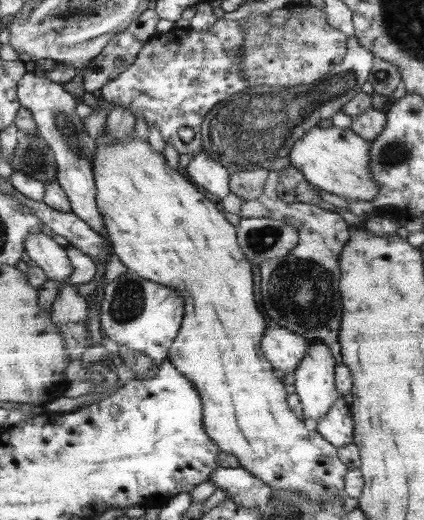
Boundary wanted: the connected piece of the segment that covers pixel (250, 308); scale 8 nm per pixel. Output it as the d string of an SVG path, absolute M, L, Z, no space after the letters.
M134 132L125 140L114 140L106 134L95 139L98 147L91 163L93 166L94 181L96 186L96 203L99 212L104 218L104 225L108 230L108 242L112 246L112 252L119 256L120 260L128 268L129 271L136 272L144 279L164 284L178 292L178 296L184 301L184 320L180 326L180 333L172 342L171 348L168 350L167 360L173 363L177 371L181 375L189 379L193 383L193 387L201 394L204 402L204 429L209 434L209 439L217 444L219 451L232 454L238 466L262 480L267 486L271 487L272 493L278 490L298 490L302 494L308 496L310 502L318 502L318 504L328 504L334 496L345 498L345 480L350 468L347 468L338 457L337 447L329 443L319 431L308 430L305 421L299 418L291 407L288 406L289 389L284 387L279 376L276 375L275 368L266 358L261 348L261 338L265 332L265 318L263 314L257 310L257 302L255 302L255 294L253 294L253 274L251 274L251 263L240 244L237 244L238 234L235 234L235 225L229 224L225 220L225 214L215 206L215 200L209 202L205 198L203 192L199 192L195 188L195 183L191 182L185 174L181 174L179 170L173 170L167 166L165 157L153 151L147 142L147 139L140 139Z

